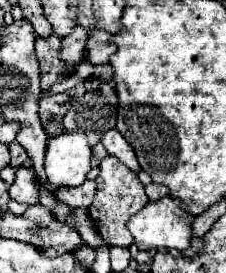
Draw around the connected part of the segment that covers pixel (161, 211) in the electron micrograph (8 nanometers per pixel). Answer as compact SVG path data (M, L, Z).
M163 197L159 201L147 203L139 213L135 213L127 221L127 229L131 231L131 235L135 239L135 245L141 251L149 251L149 249L177 249L177 251L183 251L183 249L189 247L189 241L191 241L193 219L195 217L191 217L187 211L183 211L173 197Z

